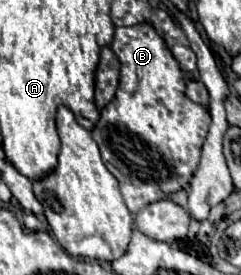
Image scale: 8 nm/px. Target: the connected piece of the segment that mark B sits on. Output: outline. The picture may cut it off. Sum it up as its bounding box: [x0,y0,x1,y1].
[91,23,211,215]

